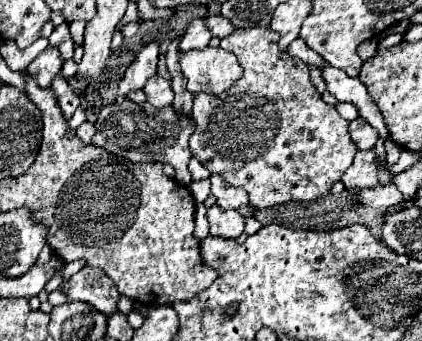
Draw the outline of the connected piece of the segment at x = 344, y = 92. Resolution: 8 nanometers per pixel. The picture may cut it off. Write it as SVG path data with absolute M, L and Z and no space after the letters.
M327 65L323 69L323 79L327 83L327 91L333 93L339 101L349 101L357 107L359 115L363 119L369 121L369 125L373 125L379 131L379 137L385 141L389 137L385 123L383 123L383 115L379 115L379 109L375 107L375 101L371 99L367 87L359 81L353 79L349 75L345 75L343 71Z

